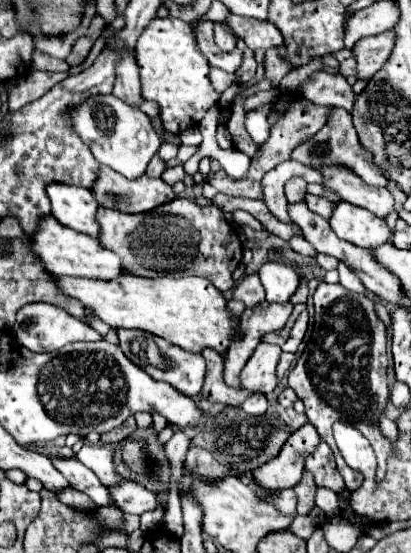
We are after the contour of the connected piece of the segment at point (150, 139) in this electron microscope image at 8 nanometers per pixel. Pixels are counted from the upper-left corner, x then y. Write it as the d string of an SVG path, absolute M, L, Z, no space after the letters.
M114 95L90 97L80 109L72 109L72 113L68 113L68 119L72 121L76 133L80 133L82 141L92 149L96 161L114 169L126 179L142 177L150 159L160 147L158 133L152 129L148 115Z

